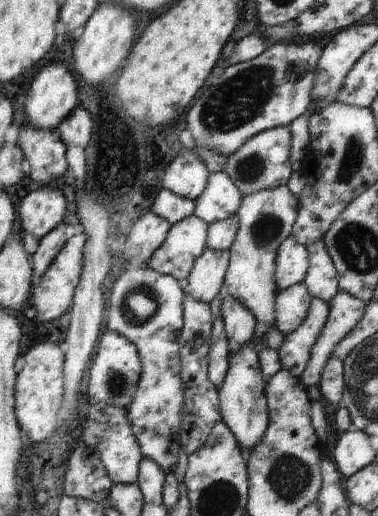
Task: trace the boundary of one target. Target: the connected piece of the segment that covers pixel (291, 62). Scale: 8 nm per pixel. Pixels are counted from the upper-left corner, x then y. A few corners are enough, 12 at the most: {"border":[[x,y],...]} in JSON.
{"border":[[325,41],[230,65],[186,114],[228,156],[308,111]]}

